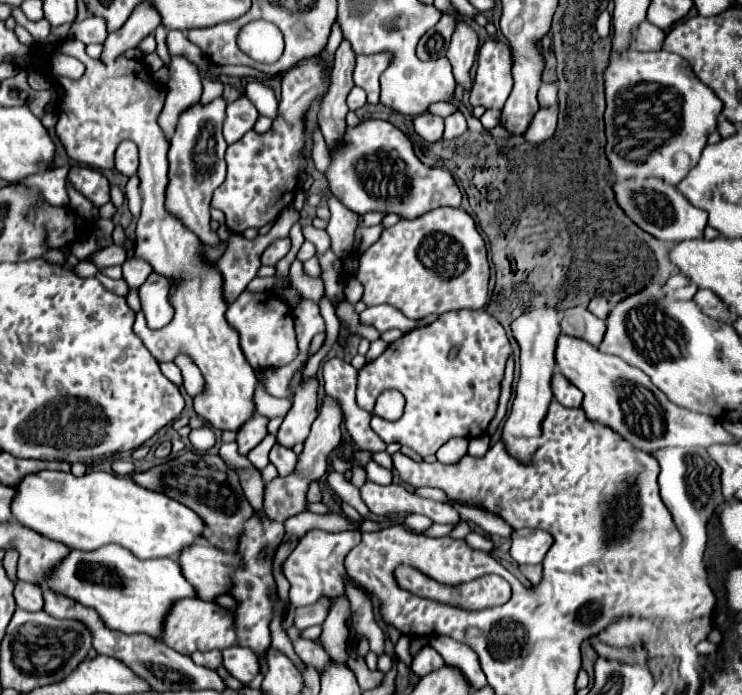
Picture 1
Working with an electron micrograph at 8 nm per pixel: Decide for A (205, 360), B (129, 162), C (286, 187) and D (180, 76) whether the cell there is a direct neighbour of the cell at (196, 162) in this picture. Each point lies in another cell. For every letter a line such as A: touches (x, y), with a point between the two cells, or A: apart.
A: touches (164, 201)
B: apart
C: touches (224, 176)
D: touches (179, 119)

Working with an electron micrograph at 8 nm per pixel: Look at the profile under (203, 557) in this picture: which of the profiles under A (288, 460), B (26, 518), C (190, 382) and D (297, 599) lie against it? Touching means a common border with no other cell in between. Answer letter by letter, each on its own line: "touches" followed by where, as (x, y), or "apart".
A: apart
B: touches (185, 547)
C: apart
D: apart

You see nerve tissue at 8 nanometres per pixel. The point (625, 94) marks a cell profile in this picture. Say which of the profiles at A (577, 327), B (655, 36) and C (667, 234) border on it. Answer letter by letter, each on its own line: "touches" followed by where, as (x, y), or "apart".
A: apart
B: touches (644, 50)
C: touches (647, 177)

